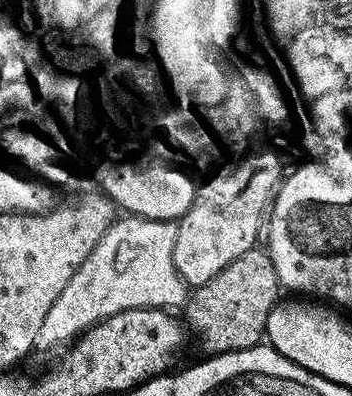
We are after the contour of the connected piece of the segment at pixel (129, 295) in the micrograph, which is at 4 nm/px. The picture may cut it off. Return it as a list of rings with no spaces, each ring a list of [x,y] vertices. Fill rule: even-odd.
[[[131,214],[121,218],[114,221],[107,233],[103,233],[99,245],[91,249],[87,261],[75,269],[75,277],[71,277],[63,293],[55,297],[55,305],[47,309],[47,317],[43,317],[37,338],[38,352],[49,351],[56,343],[68,344],[87,328],[120,311],[140,307],[184,308],[187,284],[179,277],[173,260],[176,222],[140,219]]]

